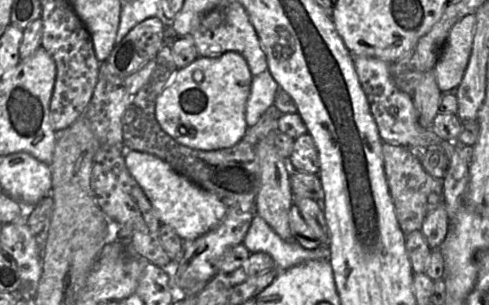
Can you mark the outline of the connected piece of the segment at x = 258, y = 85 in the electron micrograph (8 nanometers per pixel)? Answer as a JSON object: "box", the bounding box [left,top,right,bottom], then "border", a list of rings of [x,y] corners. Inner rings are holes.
{"box":[246,69,279,127],"border":[[[269,69],[254,76],[246,105],[246,122],[248,127],[255,126],[263,113],[274,104],[278,89],[279,84]]]}

